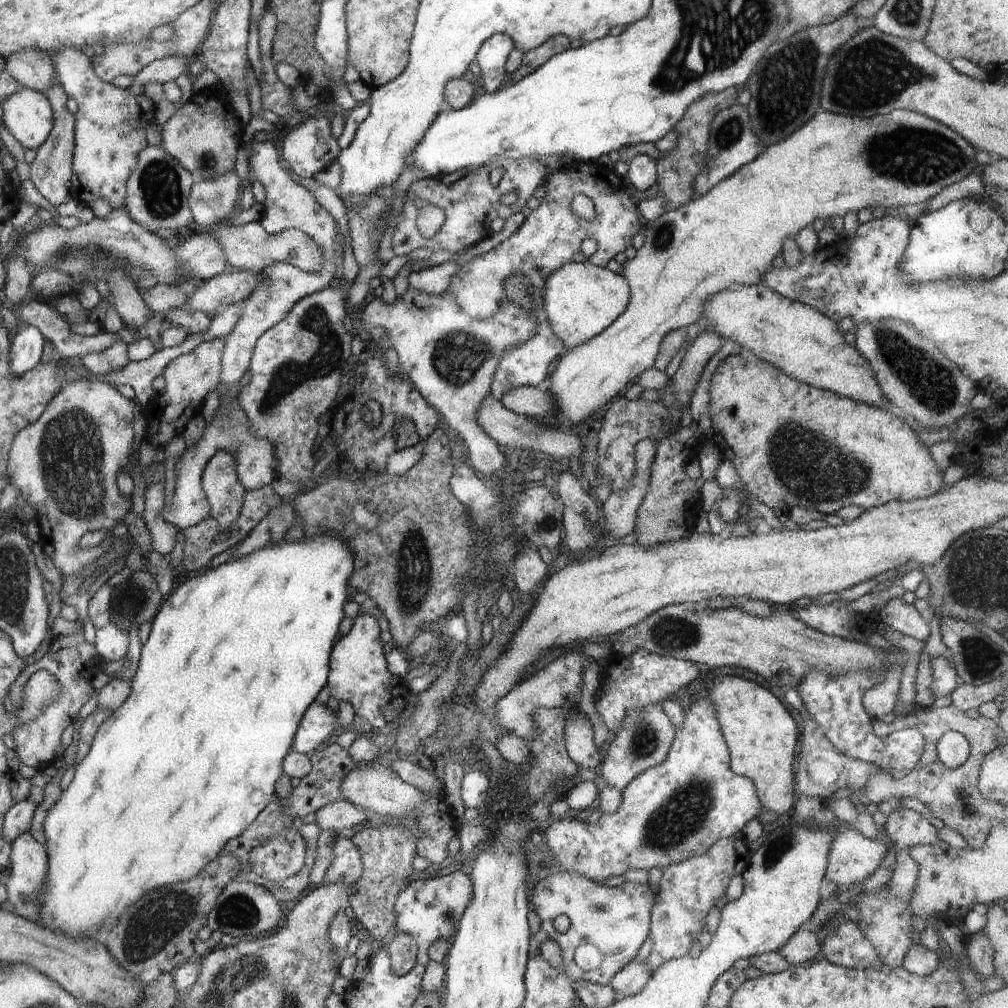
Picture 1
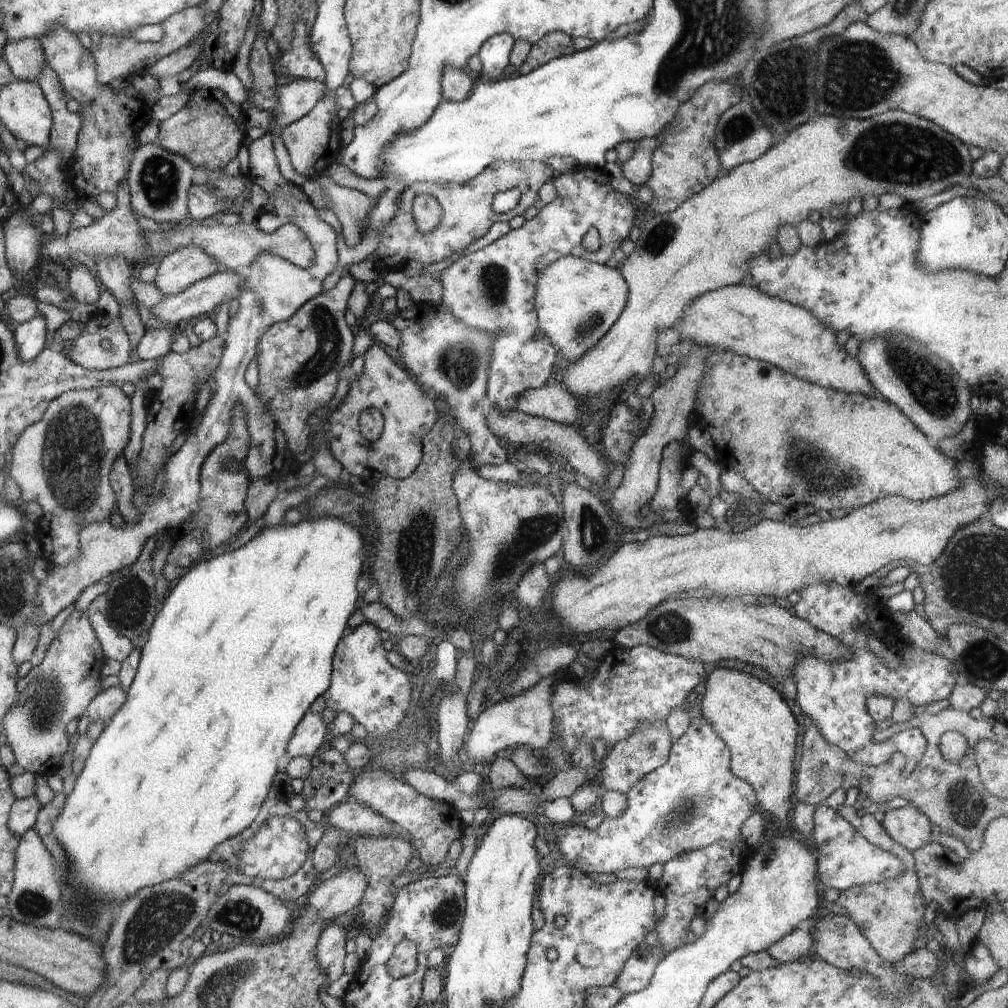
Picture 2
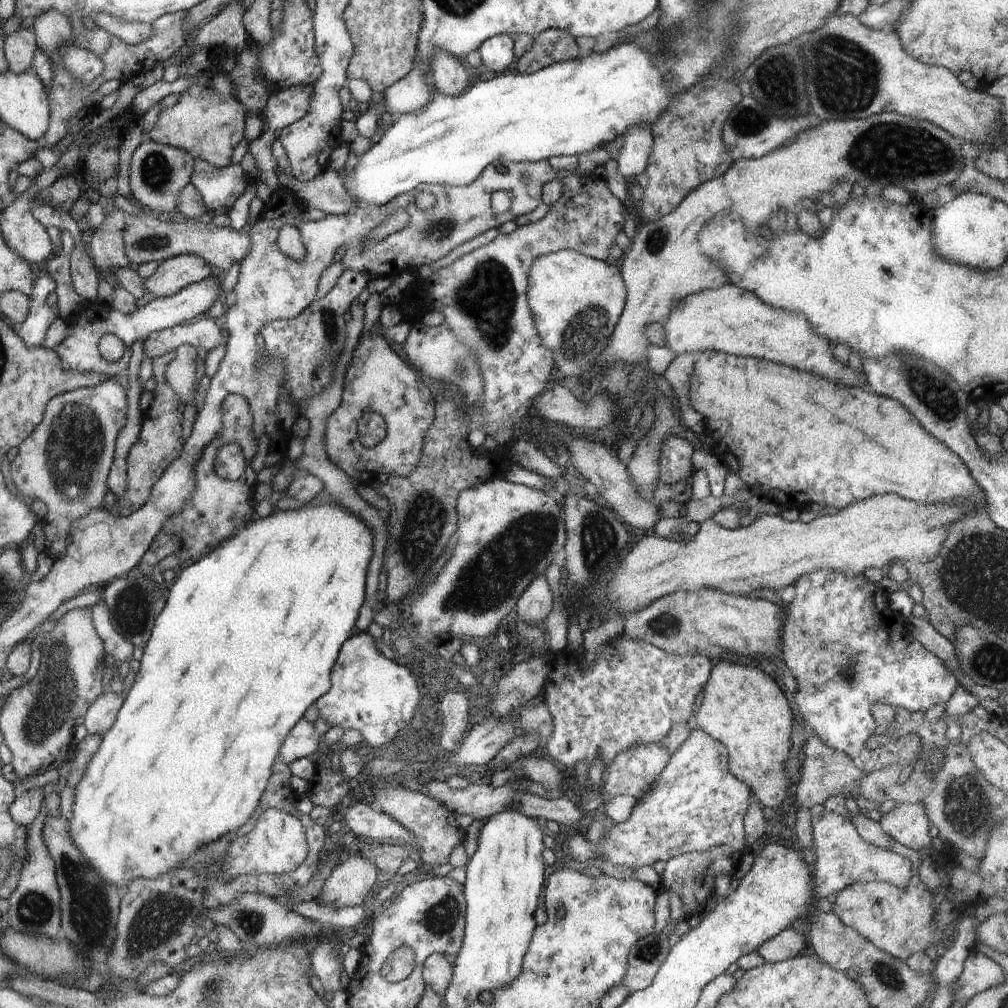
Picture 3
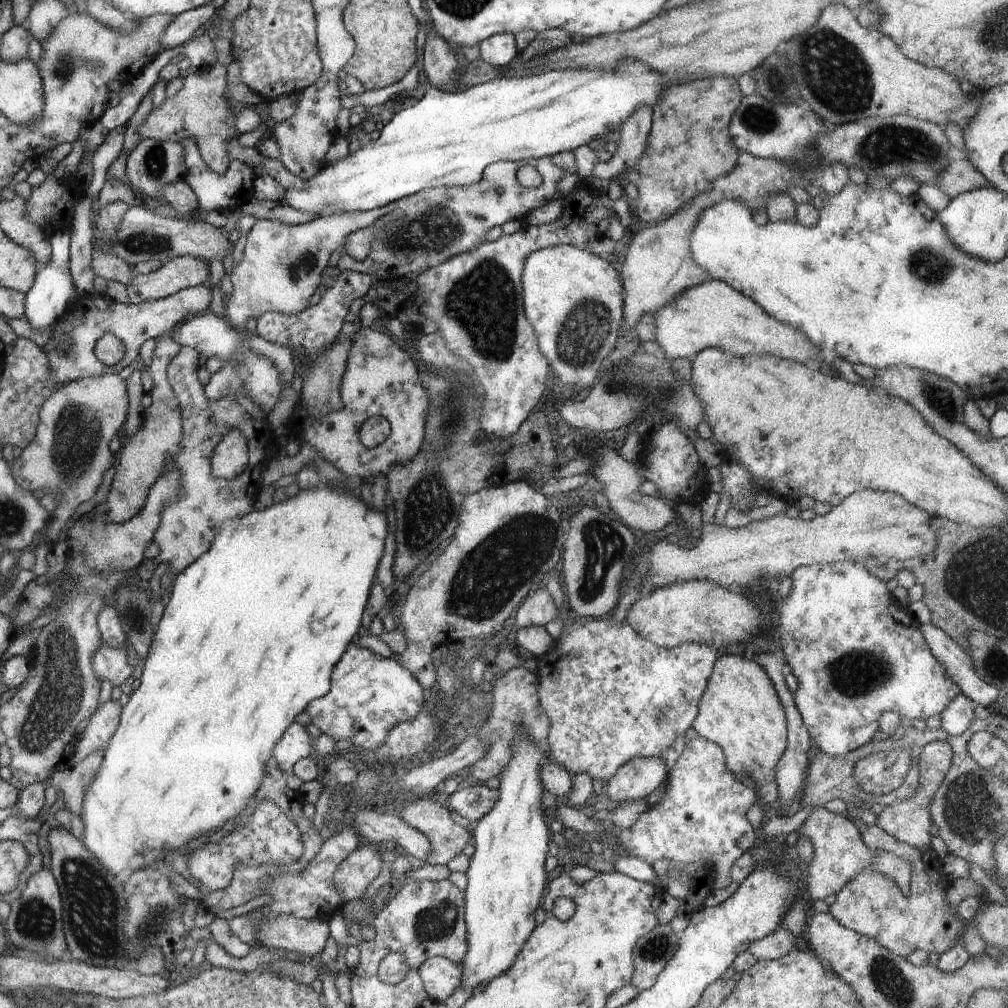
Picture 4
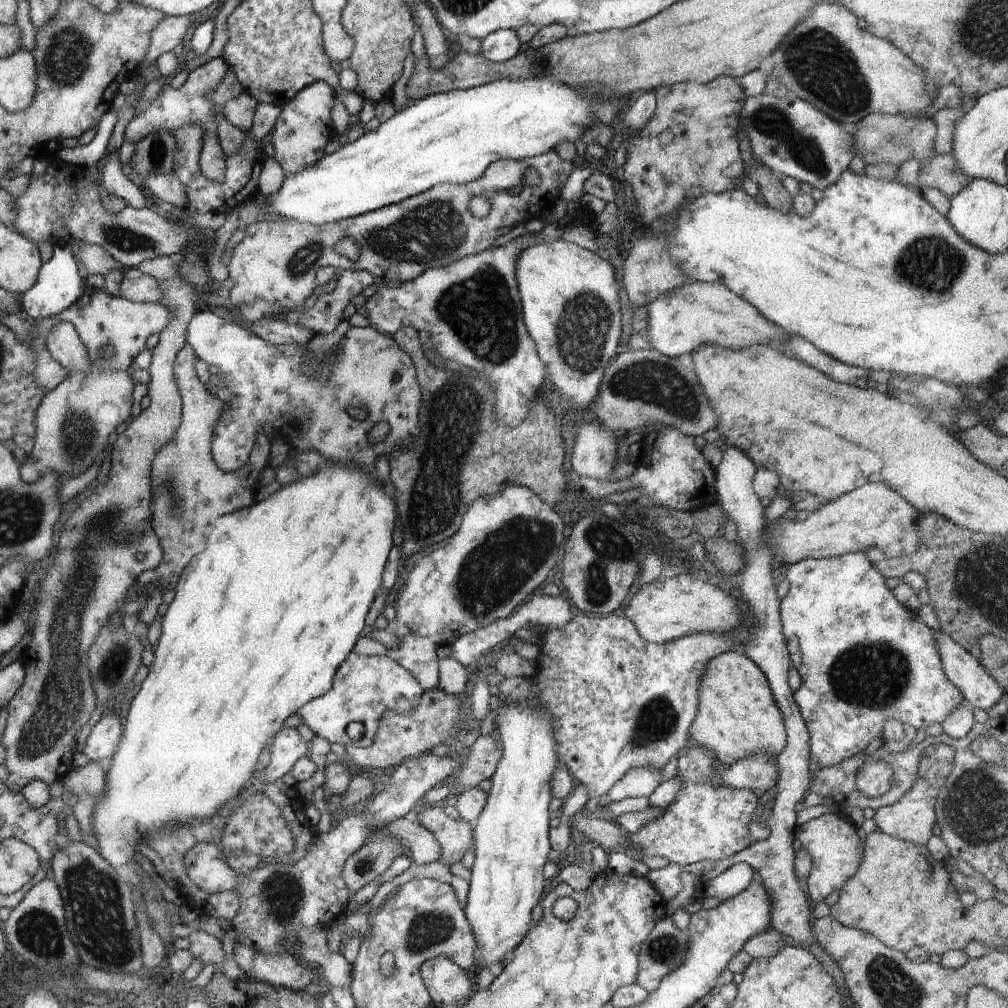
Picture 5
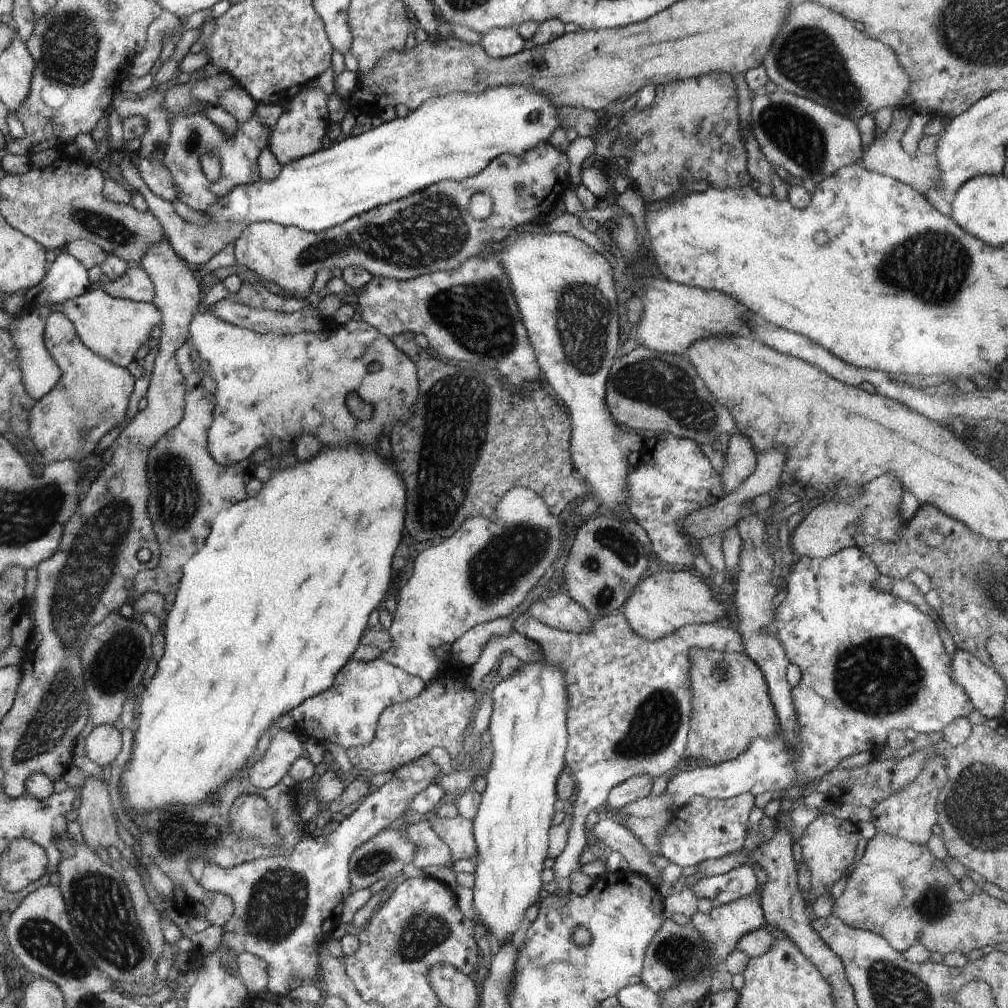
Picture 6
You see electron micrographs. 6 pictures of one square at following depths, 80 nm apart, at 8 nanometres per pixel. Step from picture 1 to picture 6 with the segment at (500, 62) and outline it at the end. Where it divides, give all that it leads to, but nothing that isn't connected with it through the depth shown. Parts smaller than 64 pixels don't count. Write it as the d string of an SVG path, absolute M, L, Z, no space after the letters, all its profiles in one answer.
M492 28L479 43L490 58L507 58L524 51L530 44L516 28Z

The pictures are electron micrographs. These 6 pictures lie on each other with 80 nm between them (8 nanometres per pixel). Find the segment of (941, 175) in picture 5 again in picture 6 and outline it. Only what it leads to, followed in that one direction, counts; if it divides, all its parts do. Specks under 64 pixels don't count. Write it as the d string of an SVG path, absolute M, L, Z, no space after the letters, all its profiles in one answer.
M899 105L895 108L890 126L886 128L882 138L874 139L874 142L870 144L868 150L864 153L862 165L869 172L890 176L926 196L928 190L938 190L940 170L937 169L936 158L934 156L925 154L911 155L904 152L901 146L901 139L914 114L915 111L905 105Z

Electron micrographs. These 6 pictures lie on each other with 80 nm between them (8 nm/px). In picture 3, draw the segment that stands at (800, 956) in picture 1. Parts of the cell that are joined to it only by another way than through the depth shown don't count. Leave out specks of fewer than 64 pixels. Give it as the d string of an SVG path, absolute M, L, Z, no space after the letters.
M789 927L782 930L778 936L760 944L755 953L760 954L765 962L778 963L799 956L802 948L804 948L805 941L803 933Z

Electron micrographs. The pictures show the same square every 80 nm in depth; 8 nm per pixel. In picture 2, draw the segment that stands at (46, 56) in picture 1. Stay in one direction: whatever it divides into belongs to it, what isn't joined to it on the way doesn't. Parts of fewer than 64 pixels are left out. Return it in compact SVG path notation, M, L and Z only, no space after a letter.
M20 38L14 42L6 42L2 52L13 76L28 82L38 80L45 62L44 52L38 39Z

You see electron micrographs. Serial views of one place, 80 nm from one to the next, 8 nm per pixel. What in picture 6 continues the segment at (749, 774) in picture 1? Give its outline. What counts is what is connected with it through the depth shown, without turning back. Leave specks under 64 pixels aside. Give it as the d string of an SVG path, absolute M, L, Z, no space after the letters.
M696 648L687 655L690 663L690 710L689 732L685 758L696 762L699 767L704 765L718 765L730 760L735 760L744 750L752 738L772 738L776 734L778 720L770 700L769 691L760 671L760 668L745 653L735 651L714 651Z

